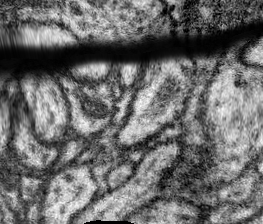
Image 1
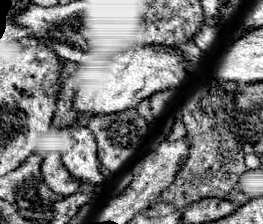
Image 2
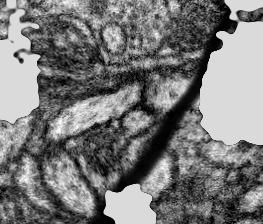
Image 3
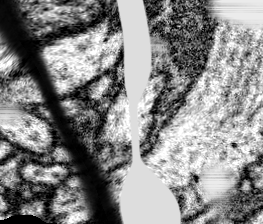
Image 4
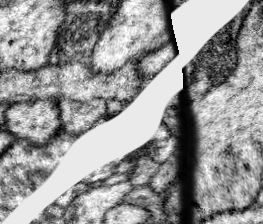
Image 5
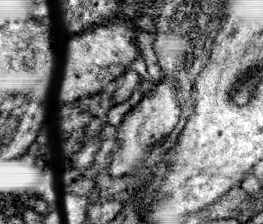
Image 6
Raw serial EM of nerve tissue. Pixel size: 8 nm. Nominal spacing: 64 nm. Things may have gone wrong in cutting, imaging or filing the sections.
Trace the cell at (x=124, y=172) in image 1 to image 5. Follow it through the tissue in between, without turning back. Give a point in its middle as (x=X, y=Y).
(x=126, y=216)

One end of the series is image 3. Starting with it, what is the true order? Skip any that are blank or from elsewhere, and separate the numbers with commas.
3, 2, 1, 6, 4, 5

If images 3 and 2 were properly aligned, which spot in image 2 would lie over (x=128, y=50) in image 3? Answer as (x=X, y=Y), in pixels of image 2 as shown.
(x=145, y=33)

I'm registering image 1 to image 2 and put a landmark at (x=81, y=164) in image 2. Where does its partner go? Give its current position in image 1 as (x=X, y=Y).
(x=51, y=134)

